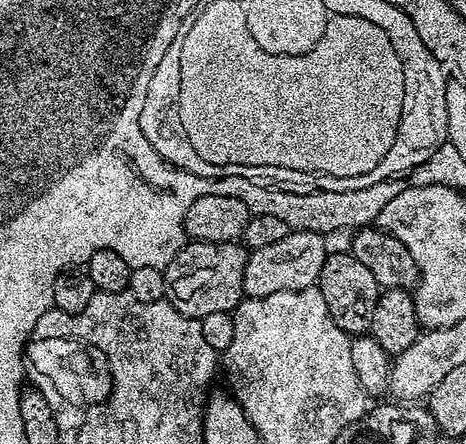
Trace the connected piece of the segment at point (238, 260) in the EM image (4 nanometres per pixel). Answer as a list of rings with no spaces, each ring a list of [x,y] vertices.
[[[187,242],[176,253],[174,260],[164,268],[166,299],[180,313],[193,319],[208,317],[208,313],[233,312],[242,302],[244,292],[244,265],[247,248],[241,242],[199,243]]]

